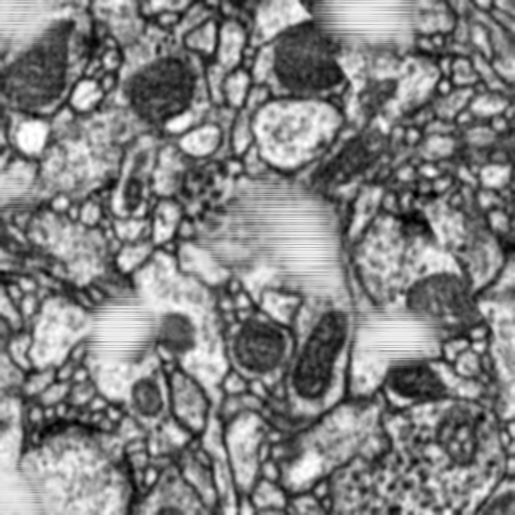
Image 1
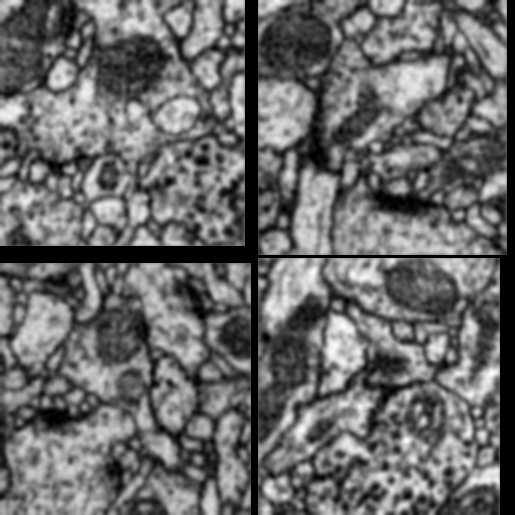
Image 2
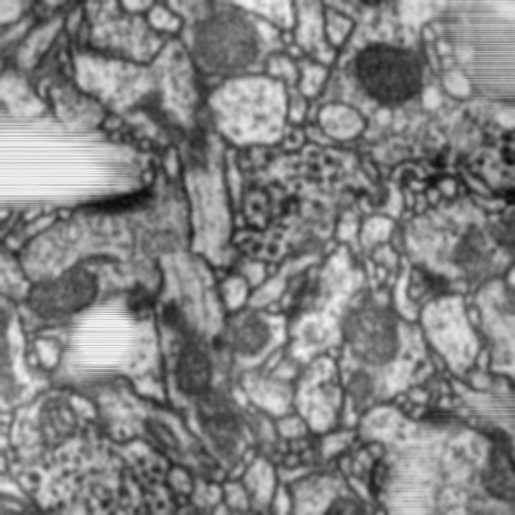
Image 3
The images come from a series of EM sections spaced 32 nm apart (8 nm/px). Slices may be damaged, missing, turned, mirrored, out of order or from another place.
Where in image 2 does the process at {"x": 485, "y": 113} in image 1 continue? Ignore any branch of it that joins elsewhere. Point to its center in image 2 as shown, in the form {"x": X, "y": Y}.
{"x": 499, "y": 109}

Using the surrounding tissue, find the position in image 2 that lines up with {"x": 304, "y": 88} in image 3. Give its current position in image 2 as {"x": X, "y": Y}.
{"x": 213, "y": 81}

